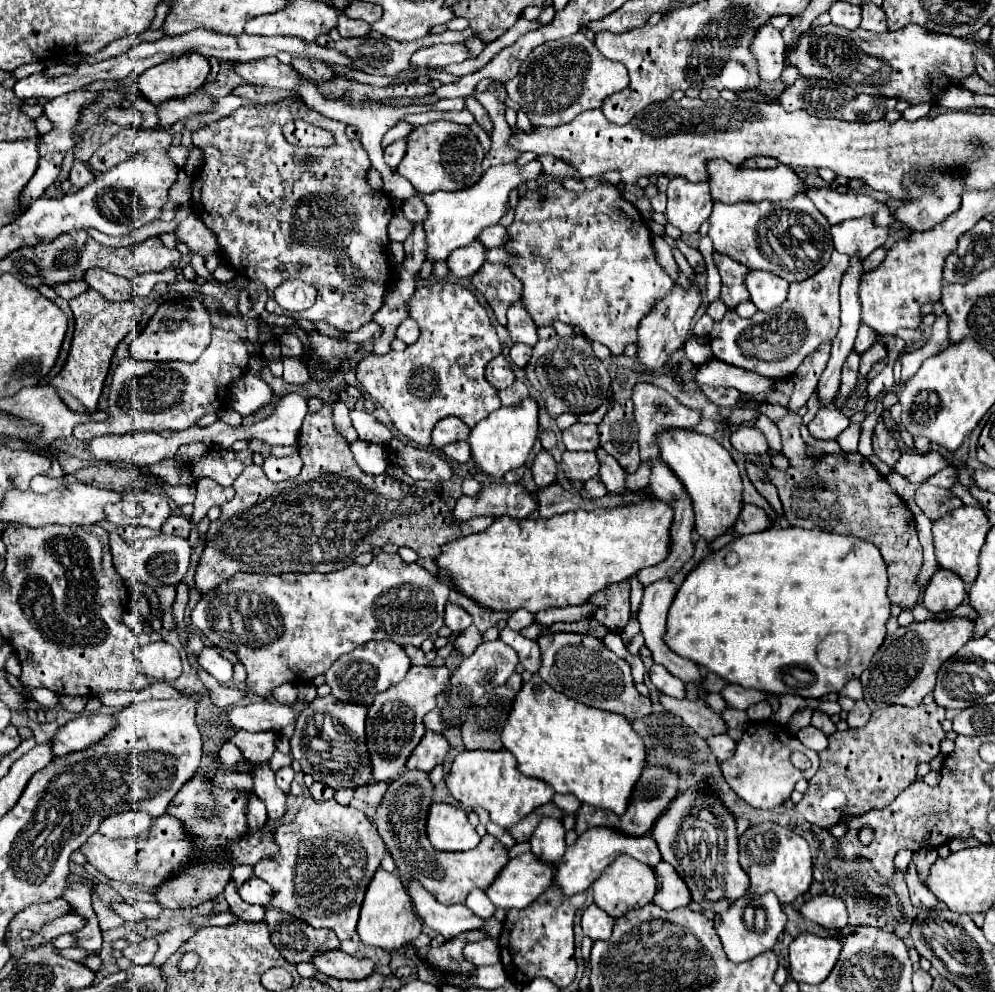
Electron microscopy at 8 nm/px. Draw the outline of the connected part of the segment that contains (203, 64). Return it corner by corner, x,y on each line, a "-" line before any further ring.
194,52
148,68
140,74
138,86
148,102
164,102
198,90
206,82
208,72
208,60

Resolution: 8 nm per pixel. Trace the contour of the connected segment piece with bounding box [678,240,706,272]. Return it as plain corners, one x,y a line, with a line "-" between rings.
682,240
678,242
678,248
680,248
680,252
686,256
686,260
690,262
690,266
692,266
696,272
706,272
706,264
704,264
704,258
702,258
700,250
686,246

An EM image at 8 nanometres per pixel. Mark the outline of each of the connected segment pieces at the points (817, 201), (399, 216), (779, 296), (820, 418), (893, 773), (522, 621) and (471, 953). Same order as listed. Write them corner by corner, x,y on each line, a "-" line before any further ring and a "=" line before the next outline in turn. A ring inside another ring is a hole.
808,188
808,198
814,202
814,206
828,218
830,224
840,224
850,218
862,218
862,216
872,216
874,226
890,228
892,232
912,232
908,226
902,222
894,220
890,214
890,208
866,194
856,194
854,192
836,192
830,188
818,188
814,190
=
396,210
392,220
390,220
390,224
388,224
388,238
390,238
390,242
404,242
410,232
412,232
410,220
406,220
400,210
=
750,270
746,276
746,284
748,284
750,300
756,304
758,310
778,308
788,294
788,282
770,272
=
822,406
814,420
808,424
810,436
818,438
818,440
834,440
838,438
840,432
844,432
848,428
850,420
834,406
=
928,694
916,708
888,706
872,712
866,726
832,734
832,738
828,738
828,750
820,752
818,772
796,804
798,812
810,824
830,828
842,822
844,814
858,816
892,804
894,798
916,780
916,766
940,754
940,742
946,738
942,730
944,712
944,708
936,706
932,694
=
516,610
512,612
512,616
508,618
508,628
512,630
522,630
526,626
530,626
534,622
534,614
528,610
=
484,938
480,942
472,942
464,948
464,956
468,962
476,966
486,966
486,964
496,964
500,960
500,948
498,942
492,938

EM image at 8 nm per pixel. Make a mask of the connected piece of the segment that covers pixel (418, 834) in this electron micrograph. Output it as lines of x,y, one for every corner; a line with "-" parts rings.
404,770
396,780
390,780
388,790
372,818
372,824
384,840
386,850
392,854
398,874
412,874
412,878
418,880
424,890
434,894
442,904
464,904
472,888
486,890
486,886
492,884
496,874
508,862
506,848
502,848
494,836
486,834
476,848
466,852
434,850
426,836
426,816
430,812
432,794
434,786
426,772

